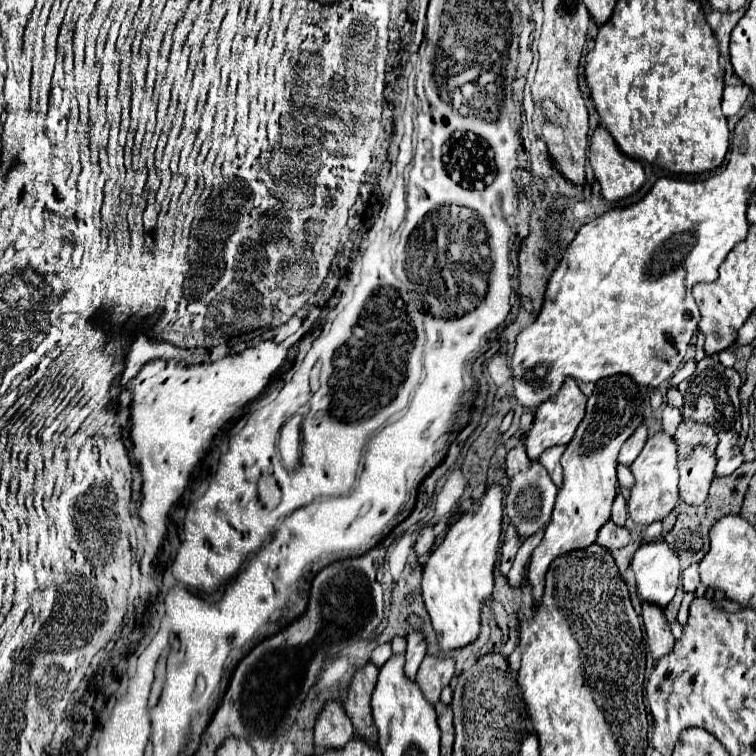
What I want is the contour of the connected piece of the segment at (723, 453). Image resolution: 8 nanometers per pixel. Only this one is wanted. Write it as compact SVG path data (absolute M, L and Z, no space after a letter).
M732 427L729 429L723 428L720 429L718 438L720 438L720 442L718 442L718 448L716 448L716 458L718 458L716 476L728 476L742 464L742 452L740 452L740 446L738 446L738 434Z

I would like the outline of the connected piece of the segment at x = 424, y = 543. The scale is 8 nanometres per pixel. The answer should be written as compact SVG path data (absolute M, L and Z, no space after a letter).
M432 526L422 528L420 534L418 534L418 540L416 540L416 544L414 544L416 554L418 554L418 556L426 556L426 554L432 550L434 540L436 540L436 538L434 538L434 532L432 532Z

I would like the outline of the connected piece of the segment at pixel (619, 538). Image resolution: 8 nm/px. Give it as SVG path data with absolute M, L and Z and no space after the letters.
M606 522L598 534L598 544L604 546L606 550L616 550L624 548L630 542L630 532L626 528L616 528L614 522Z

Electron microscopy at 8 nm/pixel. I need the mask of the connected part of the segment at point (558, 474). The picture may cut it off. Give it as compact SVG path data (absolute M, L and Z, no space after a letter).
M552 446L548 448L542 456L540 456L540 462L542 466L548 470L552 482L560 488L562 484L562 466L560 466L560 456L564 454L564 446Z

